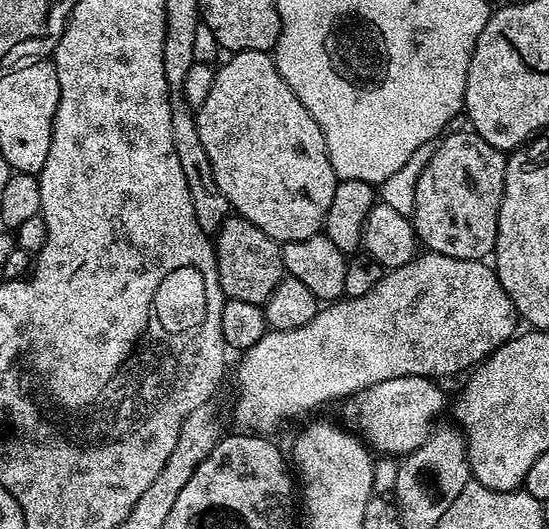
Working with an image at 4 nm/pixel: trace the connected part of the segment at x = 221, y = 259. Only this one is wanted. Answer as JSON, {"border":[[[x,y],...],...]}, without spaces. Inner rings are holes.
{"border":[[[237,215],[227,217],[213,238],[214,254],[218,264],[218,278],[222,296],[226,299],[244,299],[244,303],[262,305],[282,282],[282,245],[273,241],[260,227]]]}

